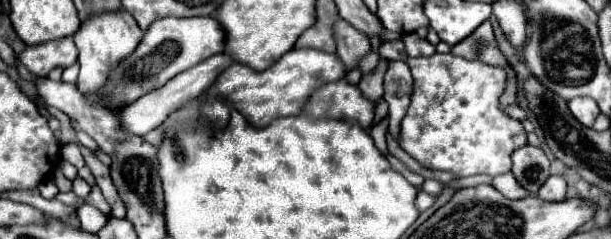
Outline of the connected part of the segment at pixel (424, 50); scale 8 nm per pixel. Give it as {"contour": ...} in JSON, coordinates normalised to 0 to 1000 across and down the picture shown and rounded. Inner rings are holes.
{"contour":[[[671,138],[661,155],[661,188],[671,238],[704,238],[714,222],[710,188],[704,188],[697,163],[687,163],[681,138]]]}

